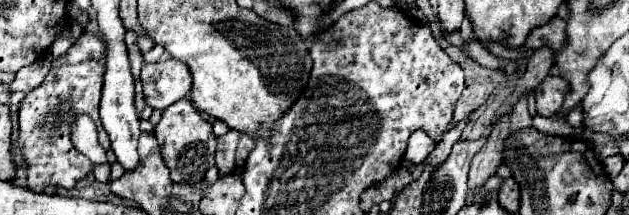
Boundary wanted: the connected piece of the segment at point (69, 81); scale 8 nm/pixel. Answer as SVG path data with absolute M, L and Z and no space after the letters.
M84 33L80 37L80 43L84 47L90 47L90 59L80 61L76 65L54 65L50 73L46 75L44 83L36 87L26 97L26 105L20 109L20 147L28 161L28 187L36 193L42 193L48 185L60 185L66 189L72 189L78 179L88 175L92 171L92 163L88 157L80 155L72 141L70 141L70 127L76 119L76 115L90 115L92 121L98 127L98 137L102 147L110 147L110 139L100 123L98 117L98 105L102 95L102 83L104 83L104 57L106 47L104 41L96 35Z

